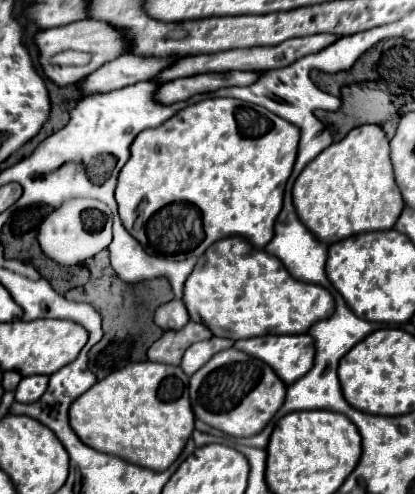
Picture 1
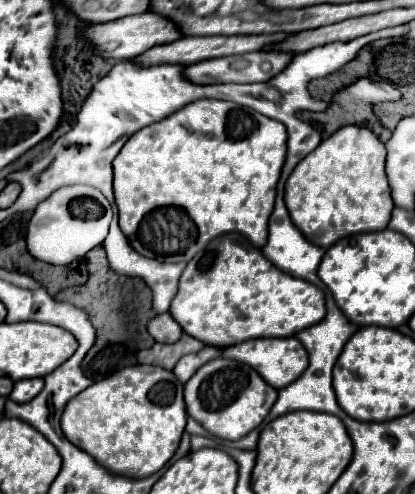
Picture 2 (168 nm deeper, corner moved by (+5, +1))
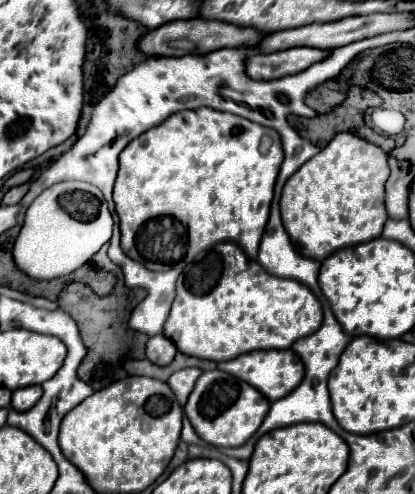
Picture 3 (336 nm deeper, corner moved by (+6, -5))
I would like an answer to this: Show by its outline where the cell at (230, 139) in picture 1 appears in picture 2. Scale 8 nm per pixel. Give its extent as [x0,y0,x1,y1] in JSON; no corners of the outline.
[113,100,287,262]

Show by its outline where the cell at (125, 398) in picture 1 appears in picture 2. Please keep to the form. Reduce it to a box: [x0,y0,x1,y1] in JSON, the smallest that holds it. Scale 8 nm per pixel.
[61,364,187,478]

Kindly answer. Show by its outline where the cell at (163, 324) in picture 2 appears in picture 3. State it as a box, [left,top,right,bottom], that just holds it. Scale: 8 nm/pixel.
[146,334,176,366]

